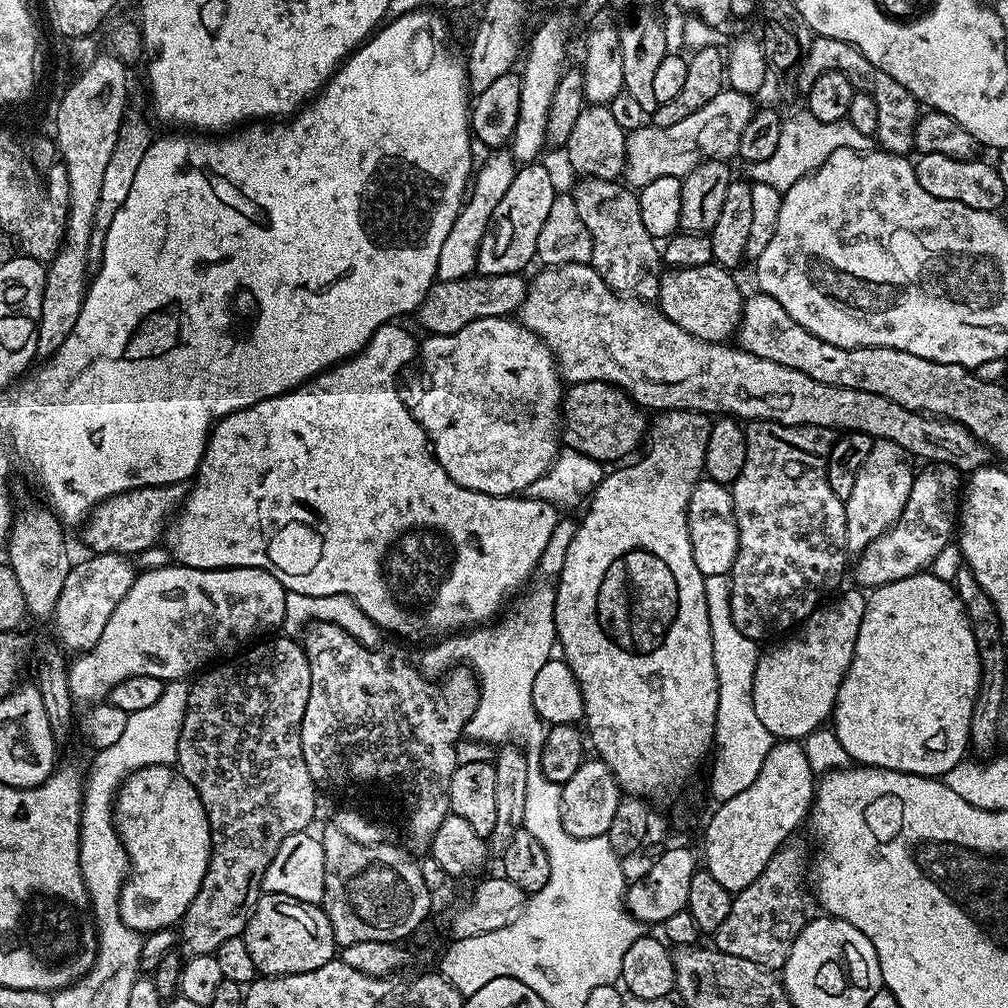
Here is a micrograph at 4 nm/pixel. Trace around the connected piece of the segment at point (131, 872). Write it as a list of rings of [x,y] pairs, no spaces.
[[[167,764],[146,766],[130,773],[128,779],[120,785],[112,820],[128,855],[128,878],[120,891],[122,922],[141,934],[179,925],[190,902],[194,902],[198,894],[198,886],[202,886],[202,878],[206,878],[212,853],[212,831],[202,806],[202,798],[198,798],[198,790],[194,790],[194,786],[190,786],[187,778],[175,767]]]

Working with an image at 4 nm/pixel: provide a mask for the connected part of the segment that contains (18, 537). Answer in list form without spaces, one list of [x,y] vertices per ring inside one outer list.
[[[32,504],[15,513],[12,530],[8,533],[6,563],[14,570],[14,578],[18,578],[22,598],[28,607],[27,615],[48,618],[58,606],[62,582],[66,582],[66,574],[70,574],[74,560],[68,557],[68,544],[64,541],[65,525],[47,507],[44,508]]]

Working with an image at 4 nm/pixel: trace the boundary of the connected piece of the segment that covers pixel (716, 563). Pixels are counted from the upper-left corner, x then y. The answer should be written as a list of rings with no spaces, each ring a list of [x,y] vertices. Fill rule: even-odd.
[[[701,478],[694,486],[688,503],[688,533],[692,543],[694,562],[705,576],[728,576],[732,571],[740,539],[736,529],[736,515],[731,491],[725,485]]]

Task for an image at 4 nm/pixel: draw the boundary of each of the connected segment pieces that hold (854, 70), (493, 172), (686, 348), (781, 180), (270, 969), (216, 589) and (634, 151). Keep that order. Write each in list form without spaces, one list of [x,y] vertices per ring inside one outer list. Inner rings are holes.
[[[813,35],[806,44],[800,77],[796,79],[797,89],[807,94],[818,77],[829,70],[843,70],[857,92],[865,92],[877,103],[878,126],[874,136],[879,147],[895,156],[908,156],[913,151],[914,130],[922,115],[922,105],[914,98],[914,94],[910,94],[902,82],[894,82],[886,70],[878,70],[878,66],[874,66],[874,62],[866,59],[854,46],[838,38]]]
[[[508,150],[493,151],[475,169],[470,191],[460,207],[458,218],[454,218],[454,226],[450,226],[450,234],[446,234],[446,243],[442,245],[442,250],[438,253],[437,277],[459,278],[471,276],[476,272],[480,243],[490,226],[498,202],[502,202],[502,194],[506,194],[506,190],[510,190],[510,182],[514,182],[516,169],[517,165],[512,159],[512,153]]]
[[[591,263],[560,264],[556,268],[544,266],[539,270],[541,272],[536,277],[531,277],[518,320],[550,349],[556,357],[556,366],[561,377],[569,385],[578,382],[606,382],[621,388],[641,409],[656,408],[657,413],[686,410],[705,414],[727,414],[744,422],[769,420],[786,426],[809,424],[815,428],[865,432],[878,440],[898,442],[898,446],[902,446],[902,450],[906,450],[913,458],[921,456],[924,462],[949,464],[962,474],[971,474],[989,463],[990,449],[981,440],[974,438],[974,434],[970,434],[961,424],[906,410],[898,406],[898,402],[882,398],[882,394],[823,384],[810,378],[810,374],[802,374],[802,370],[770,362],[770,358],[758,358],[739,346],[731,348],[731,343],[728,342],[709,344],[707,340],[698,340],[686,334],[682,326],[670,322],[670,318],[666,318],[659,307],[616,295],[606,286],[606,282]]]
[[[806,110],[784,120],[777,149],[765,161],[745,165],[745,177],[753,183],[773,186],[784,193],[799,178],[813,172],[834,153],[835,150],[852,149],[855,152],[870,152],[875,149],[875,139],[859,132],[852,124],[843,119],[838,122],[821,122]]]
[[[264,892],[257,899],[242,935],[260,976],[306,974],[318,970],[318,966],[326,966],[326,962],[338,956],[334,926],[330,926],[330,918],[323,907],[298,902],[286,894]]]
[[[152,568],[149,572],[141,571],[135,582],[126,590],[126,598],[114,606],[102,638],[94,646],[75,657],[76,661],[68,664],[68,689],[73,701],[91,706],[103,701],[118,682],[131,676],[153,676],[165,682],[180,682],[191,672],[199,673],[207,660],[215,658],[219,652],[228,652],[231,648],[239,649],[247,645],[255,632],[264,632],[267,628],[279,629],[284,623],[287,591],[266,570],[257,568],[219,568],[202,570],[201,568]]]
[[[728,86],[724,91],[714,94],[714,98],[710,98],[710,102],[702,106],[702,110],[694,110],[690,118],[674,122],[674,126],[645,126],[631,129],[627,133],[623,179],[629,188],[639,190],[650,186],[650,182],[657,178],[683,178],[690,174],[690,170],[706,163],[707,160],[731,161],[731,156],[735,157],[738,153],[742,130],[746,127],[746,122],[750,122],[753,111],[753,97]]]

